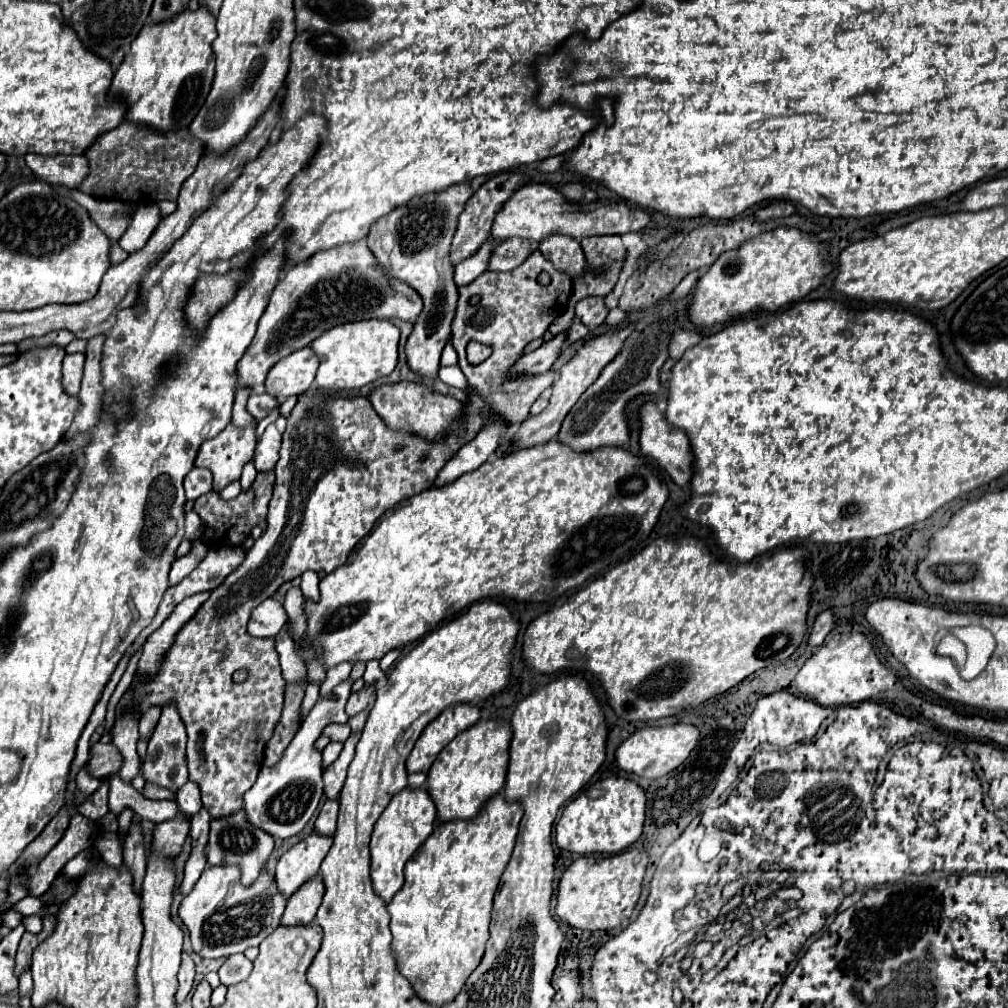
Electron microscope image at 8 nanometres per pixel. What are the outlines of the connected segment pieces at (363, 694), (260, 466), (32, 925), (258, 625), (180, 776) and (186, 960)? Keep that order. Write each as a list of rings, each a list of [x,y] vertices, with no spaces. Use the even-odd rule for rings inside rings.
[[[363,687],[361,691],[357,691],[357,693],[351,693],[351,697],[349,697],[349,701],[347,701],[347,715],[349,717],[355,717],[357,713],[361,713],[361,711],[365,711],[367,707],[369,707],[369,699],[371,699],[371,693],[375,691],[375,687]]]
[[[271,423],[255,447],[253,461],[257,471],[271,471],[275,467],[275,463],[279,461],[279,447],[281,447],[281,435]]]
[[[39,915],[24,916],[21,924],[26,931],[33,934],[38,934],[42,929],[42,919]]]
[[[265,599],[251,613],[247,631],[253,637],[275,637],[287,623],[287,613],[283,605],[275,599]]]
[[[173,705],[163,707],[161,711],[161,719],[153,731],[153,737],[149,741],[149,749],[147,749],[147,757],[143,761],[143,777],[147,783],[163,787],[163,789],[173,789],[179,791],[187,779],[187,759],[185,759],[185,743],[187,743],[187,733],[183,727],[183,721],[177,713],[177,709]]]
[[[183,953],[183,963],[181,963],[181,969],[179,969],[179,989],[175,993],[177,1005],[181,1001],[185,1001],[185,997],[189,995],[189,991],[193,987],[193,977],[195,977],[195,963],[187,953]]]

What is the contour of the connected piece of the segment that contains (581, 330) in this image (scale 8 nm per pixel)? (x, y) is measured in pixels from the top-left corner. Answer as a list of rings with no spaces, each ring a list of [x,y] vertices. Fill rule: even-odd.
[[[573,321],[573,325],[567,329],[567,341],[565,341],[565,345],[573,345],[581,337],[585,337],[587,333],[589,333],[589,329],[581,321]]]

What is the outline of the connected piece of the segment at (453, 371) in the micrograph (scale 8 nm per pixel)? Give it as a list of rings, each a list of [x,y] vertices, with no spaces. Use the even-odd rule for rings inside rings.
[[[458,365],[440,367],[438,373],[439,379],[445,384],[458,389],[472,392],[472,387],[469,386],[465,375],[462,373]]]

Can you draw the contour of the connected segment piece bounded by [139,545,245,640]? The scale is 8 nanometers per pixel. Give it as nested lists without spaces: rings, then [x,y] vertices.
[[[229,545],[221,549],[211,549],[207,557],[199,563],[199,567],[191,571],[189,577],[185,577],[179,585],[169,587],[165,591],[165,597],[157,609],[157,617],[153,617],[153,621],[140,633],[139,637],[146,640],[155,629],[159,629],[161,623],[185,597],[199,591],[213,591],[215,587],[219,587],[225,581],[225,577],[243,561],[243,557],[245,557],[243,549],[233,549]]]

